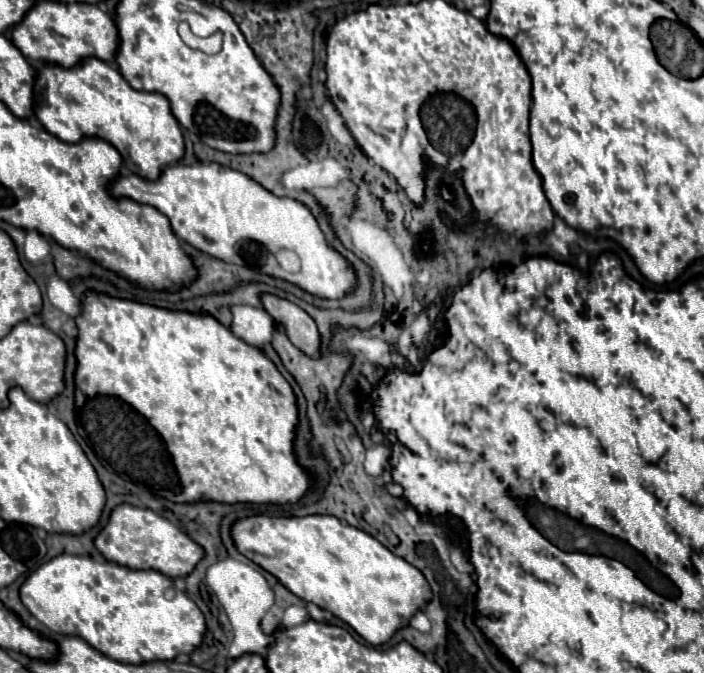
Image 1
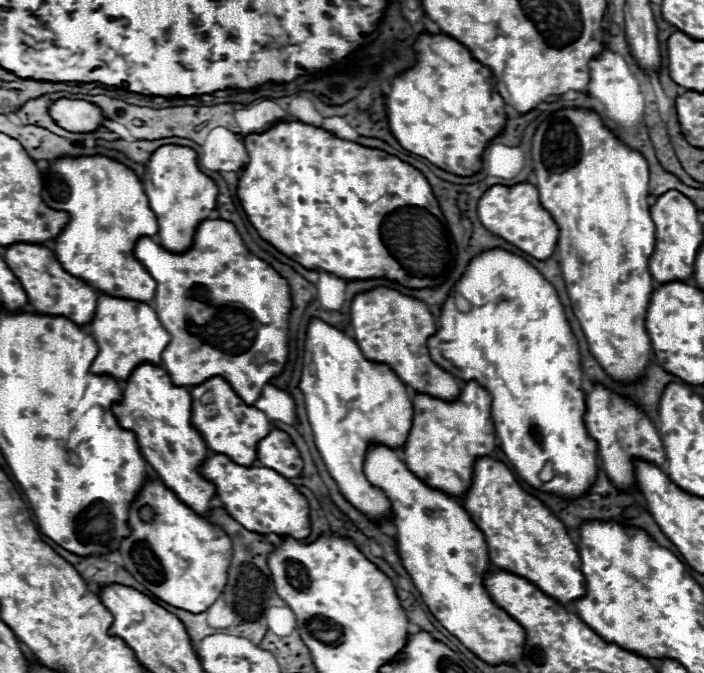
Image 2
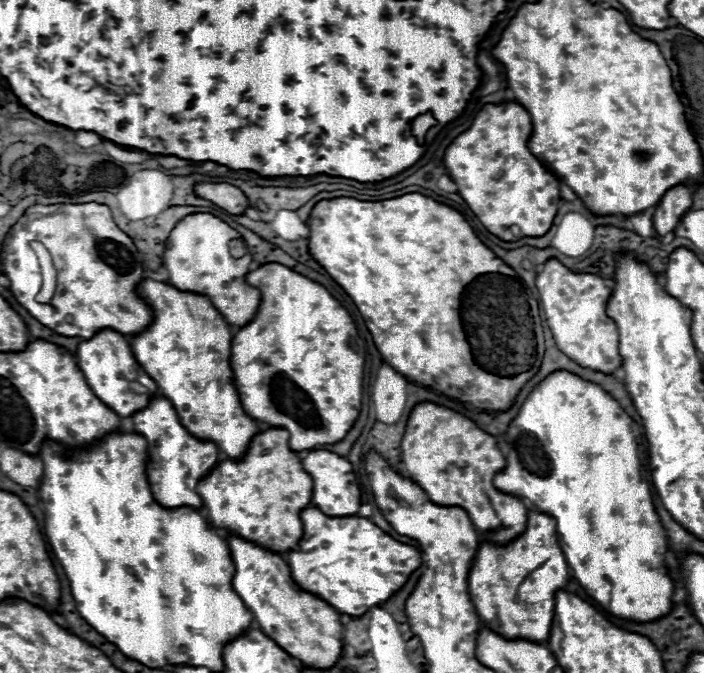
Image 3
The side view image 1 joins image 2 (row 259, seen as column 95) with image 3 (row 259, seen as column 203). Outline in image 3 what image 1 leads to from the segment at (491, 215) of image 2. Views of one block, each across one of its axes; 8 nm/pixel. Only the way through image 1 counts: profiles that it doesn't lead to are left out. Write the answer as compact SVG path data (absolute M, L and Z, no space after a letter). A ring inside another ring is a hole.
M550 258L542 272L536 274L536 288L548 328L558 348L580 366L612 374L622 364L622 358L618 354L616 322L606 316L610 288L604 284L604 280L594 274L576 274L556 258Z

